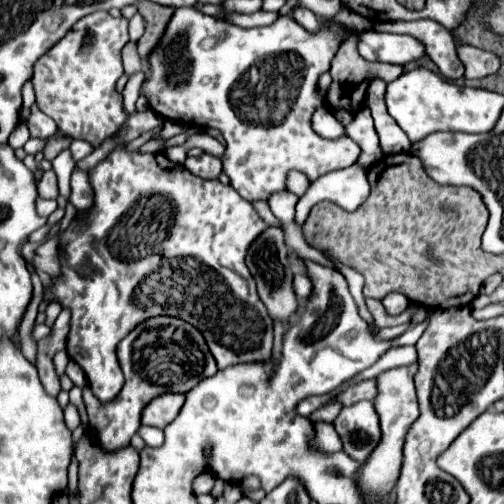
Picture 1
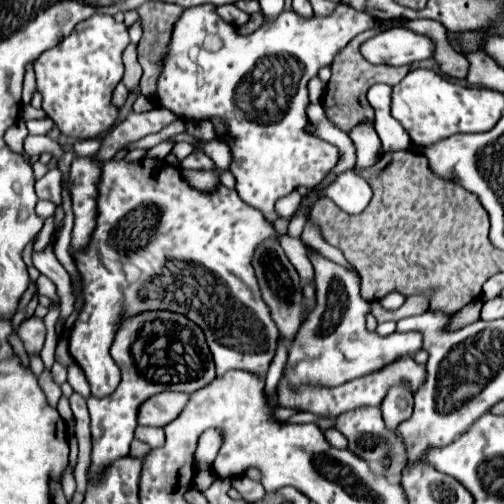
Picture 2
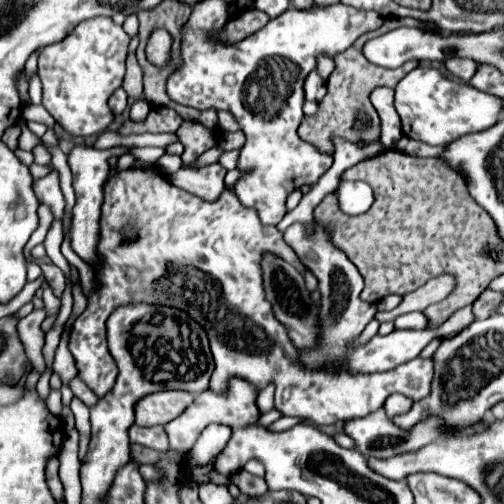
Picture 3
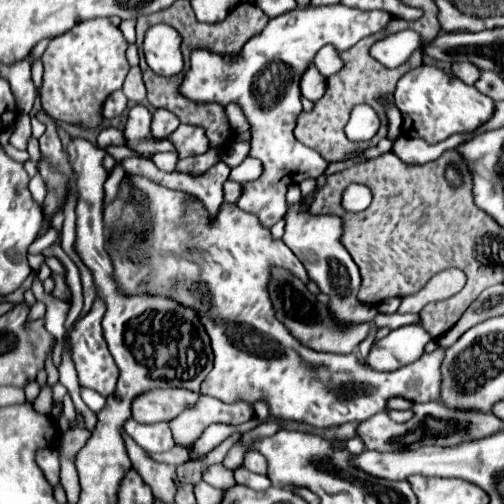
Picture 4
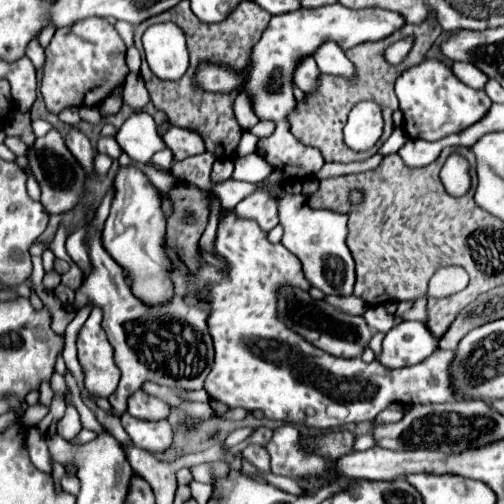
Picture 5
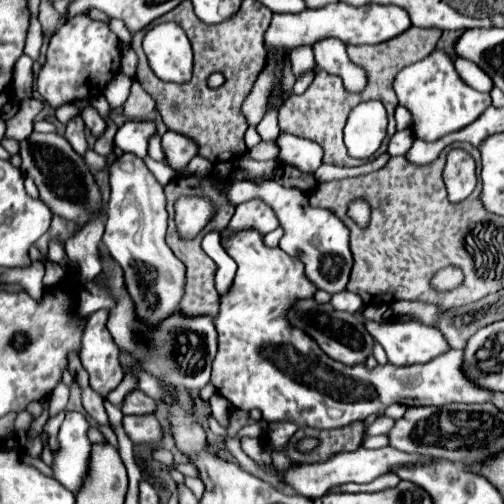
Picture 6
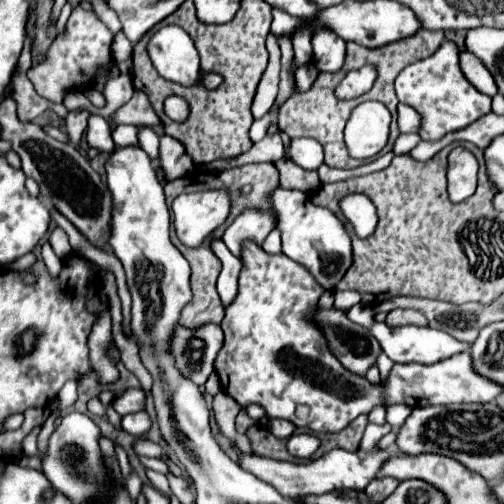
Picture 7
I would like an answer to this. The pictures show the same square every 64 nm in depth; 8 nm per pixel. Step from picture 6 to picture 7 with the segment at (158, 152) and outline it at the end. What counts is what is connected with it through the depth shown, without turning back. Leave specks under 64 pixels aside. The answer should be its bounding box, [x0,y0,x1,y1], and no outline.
[138,128,158,160]

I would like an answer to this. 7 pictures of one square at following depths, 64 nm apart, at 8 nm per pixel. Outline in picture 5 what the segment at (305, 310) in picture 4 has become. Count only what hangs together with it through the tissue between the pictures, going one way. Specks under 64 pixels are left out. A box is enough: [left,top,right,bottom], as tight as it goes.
[278,286,372,358]

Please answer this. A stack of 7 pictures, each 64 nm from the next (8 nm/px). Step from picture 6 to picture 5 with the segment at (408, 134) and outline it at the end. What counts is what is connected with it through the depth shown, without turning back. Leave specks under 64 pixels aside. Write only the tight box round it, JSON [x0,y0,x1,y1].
[380,128,408,156]

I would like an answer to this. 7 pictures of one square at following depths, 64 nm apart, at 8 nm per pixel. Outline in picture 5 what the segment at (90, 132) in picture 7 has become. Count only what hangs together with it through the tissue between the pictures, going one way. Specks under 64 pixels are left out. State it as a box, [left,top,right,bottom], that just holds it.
[80,106,102,124]

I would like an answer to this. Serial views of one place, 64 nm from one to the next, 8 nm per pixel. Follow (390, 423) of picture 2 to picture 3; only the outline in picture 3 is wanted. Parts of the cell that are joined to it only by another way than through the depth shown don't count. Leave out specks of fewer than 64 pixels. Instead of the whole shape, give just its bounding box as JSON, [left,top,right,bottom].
[384,394,412,418]

